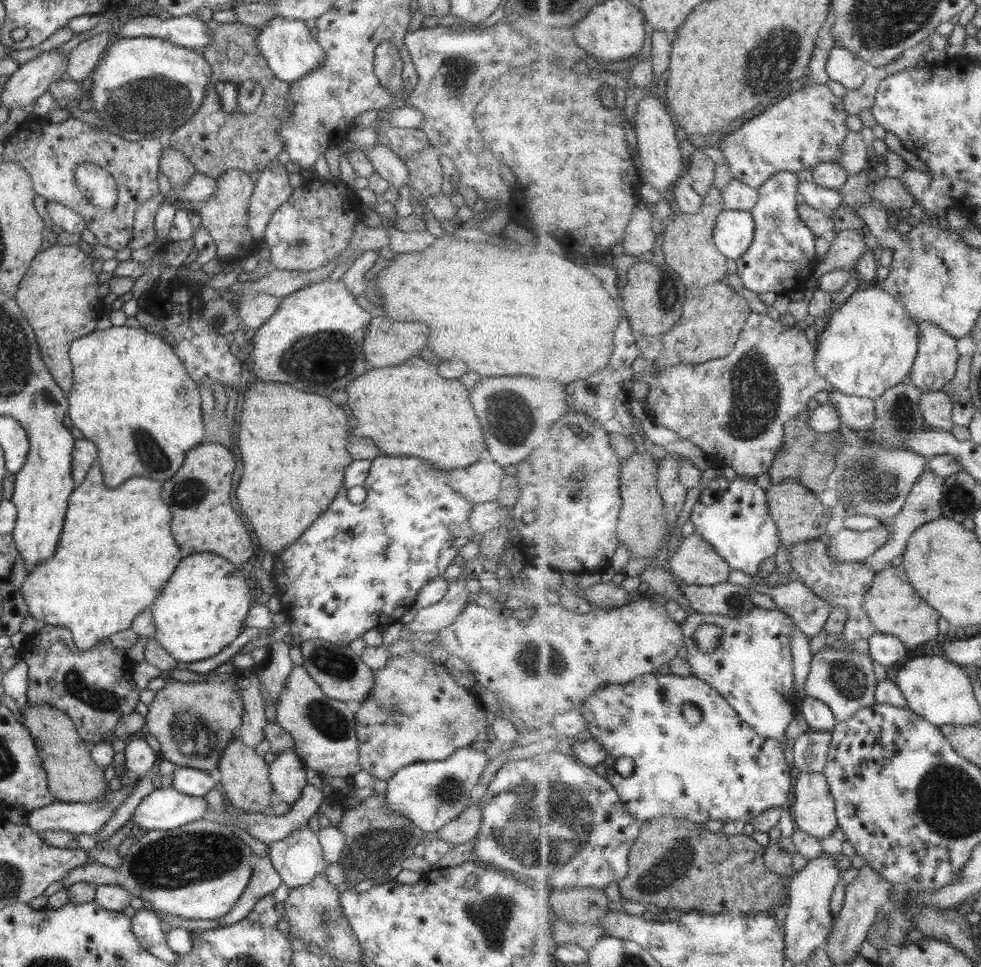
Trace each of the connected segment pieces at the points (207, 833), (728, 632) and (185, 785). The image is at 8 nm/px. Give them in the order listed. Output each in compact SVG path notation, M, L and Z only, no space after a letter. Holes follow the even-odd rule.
M203 818L174 830L146 831L135 840L117 868L87 864L71 869L61 880L64 888L76 882L115 885L140 898L155 911L189 920L223 916L251 878L252 851L228 827Z
M757 607L738 617L693 612L680 626L692 674L716 688L737 709L741 720L750 724L761 736L776 738L785 746L788 742L787 728L797 713L798 700L793 694L796 684L793 619L780 609ZM702 624L716 624L724 630L722 641L713 652L701 652L694 641L694 632Z
M176 767L170 787L186 796L203 799L203 796L214 789L217 778L215 774L189 767Z

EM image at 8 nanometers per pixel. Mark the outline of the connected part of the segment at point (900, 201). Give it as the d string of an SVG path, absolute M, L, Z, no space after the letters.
M883 177L874 186L872 198L877 205L882 205L888 211L897 211L905 208L911 211L916 205L916 198L903 184L901 178Z

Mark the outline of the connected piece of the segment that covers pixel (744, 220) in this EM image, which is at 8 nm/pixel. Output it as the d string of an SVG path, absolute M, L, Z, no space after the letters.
M724 210L714 228L717 248L730 259L737 260L749 250L756 235L752 211Z

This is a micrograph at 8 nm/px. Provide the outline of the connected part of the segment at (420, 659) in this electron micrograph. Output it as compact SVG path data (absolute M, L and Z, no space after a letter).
M415 652L396 657L389 655L381 668L372 670L372 675L373 686L354 713L354 729L361 770L366 770L374 780L387 780L408 764L445 760L458 748L486 751L492 745L487 734L488 722L475 691L458 686L451 675L439 669L427 655Z

